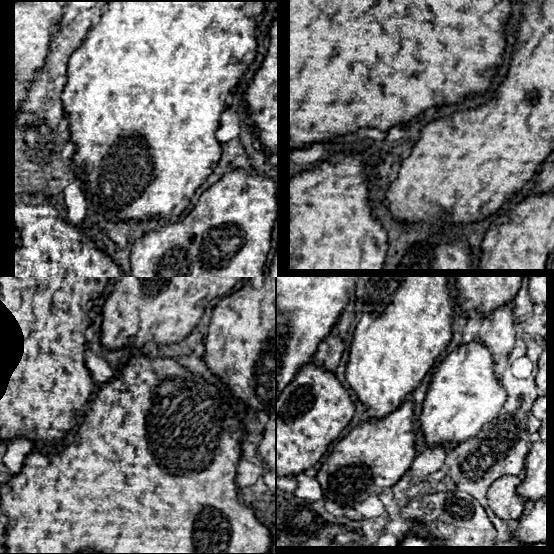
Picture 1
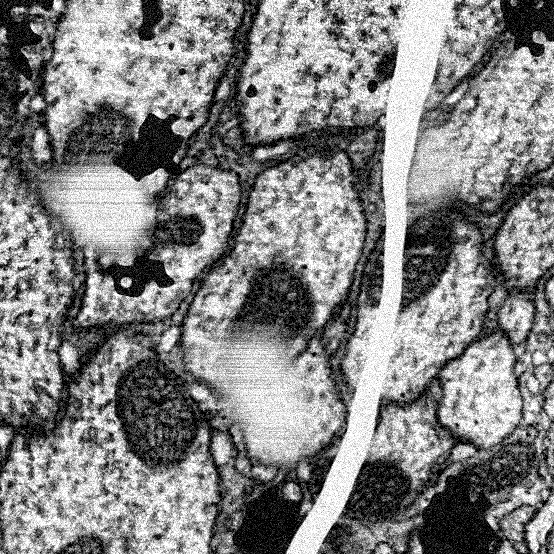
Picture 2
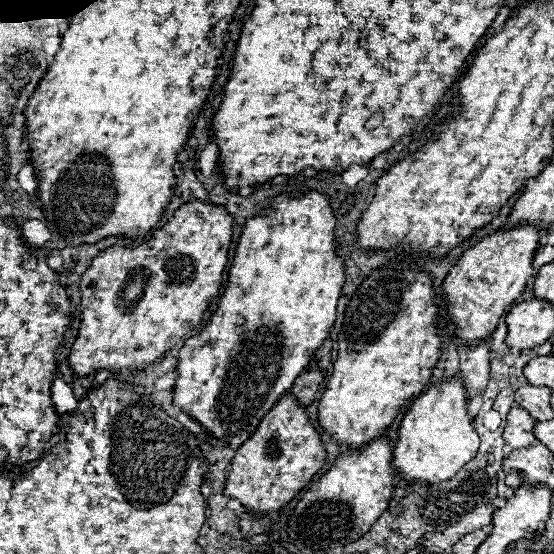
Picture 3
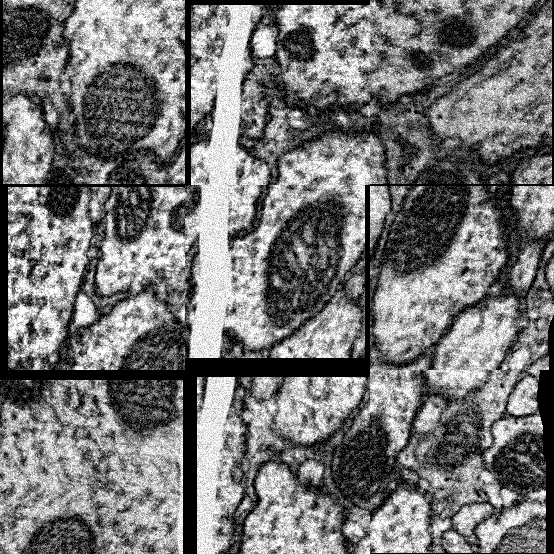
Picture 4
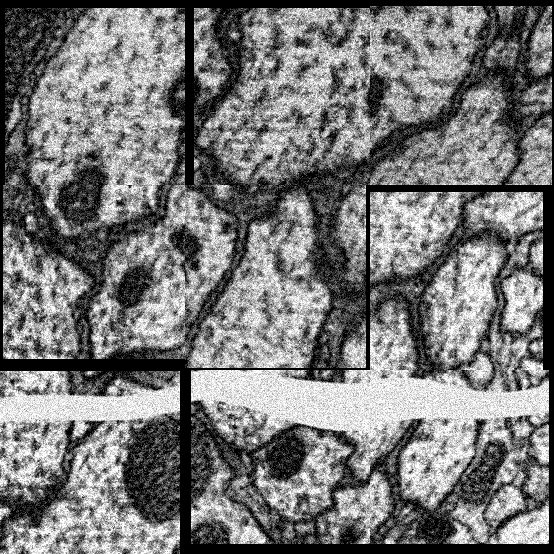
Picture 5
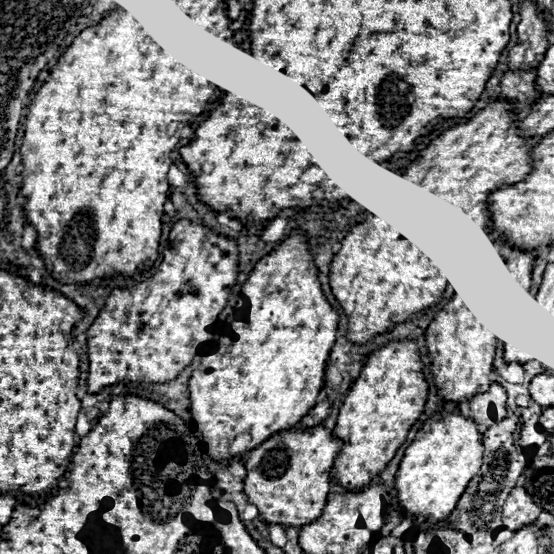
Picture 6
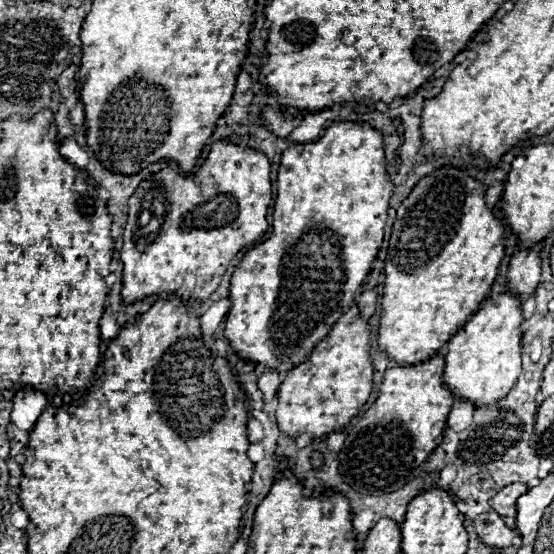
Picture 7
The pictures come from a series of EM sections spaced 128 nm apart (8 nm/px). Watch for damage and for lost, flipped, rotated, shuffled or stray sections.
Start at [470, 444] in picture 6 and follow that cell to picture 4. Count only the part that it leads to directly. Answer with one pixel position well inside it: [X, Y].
[467, 363]

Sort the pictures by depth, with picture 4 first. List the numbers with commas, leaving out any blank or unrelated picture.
4, 7, 2, 3, 1, 5, 6

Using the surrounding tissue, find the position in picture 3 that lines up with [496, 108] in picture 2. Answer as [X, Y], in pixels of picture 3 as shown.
[456, 132]

